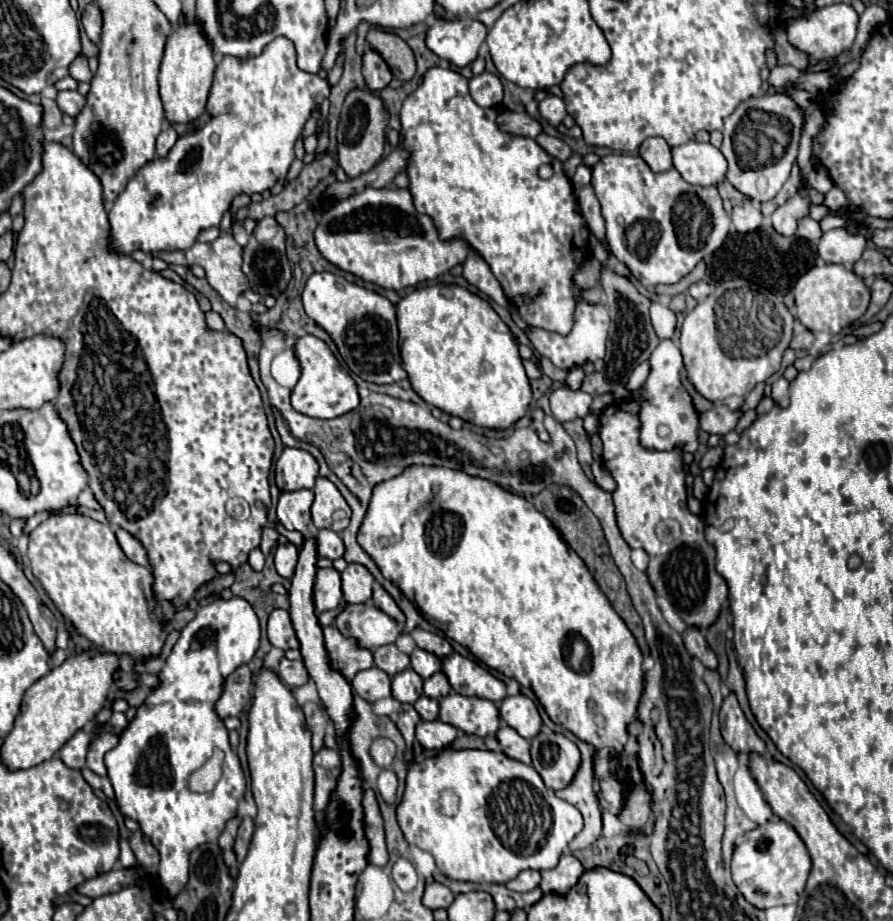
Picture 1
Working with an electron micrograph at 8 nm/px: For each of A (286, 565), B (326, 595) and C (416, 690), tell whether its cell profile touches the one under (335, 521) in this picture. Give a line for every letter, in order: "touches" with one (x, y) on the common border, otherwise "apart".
A: apart
B: apart
C: apart

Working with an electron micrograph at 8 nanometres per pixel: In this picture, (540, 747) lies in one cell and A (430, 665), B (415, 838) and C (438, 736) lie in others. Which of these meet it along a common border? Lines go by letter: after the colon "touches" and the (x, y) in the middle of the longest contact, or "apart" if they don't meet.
A: apart
B: touches (542, 778)
C: apart

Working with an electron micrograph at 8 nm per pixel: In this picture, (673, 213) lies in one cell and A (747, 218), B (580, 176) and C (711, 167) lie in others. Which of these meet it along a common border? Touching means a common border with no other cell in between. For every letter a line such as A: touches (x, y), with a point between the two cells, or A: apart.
A: touches (731, 220)
B: touches (591, 174)
C: touches (690, 182)

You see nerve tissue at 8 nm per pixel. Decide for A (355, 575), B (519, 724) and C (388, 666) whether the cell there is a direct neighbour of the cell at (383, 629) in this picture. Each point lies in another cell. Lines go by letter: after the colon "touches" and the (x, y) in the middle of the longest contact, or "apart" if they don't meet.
A: touches (358, 603)
B: apart
C: touches (384, 645)

